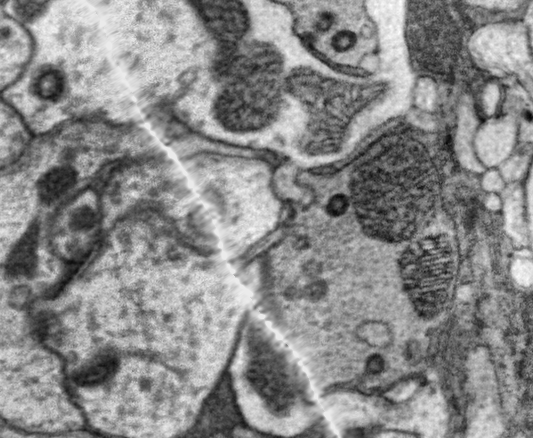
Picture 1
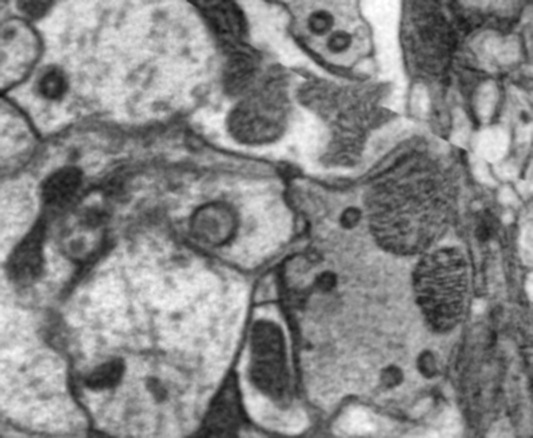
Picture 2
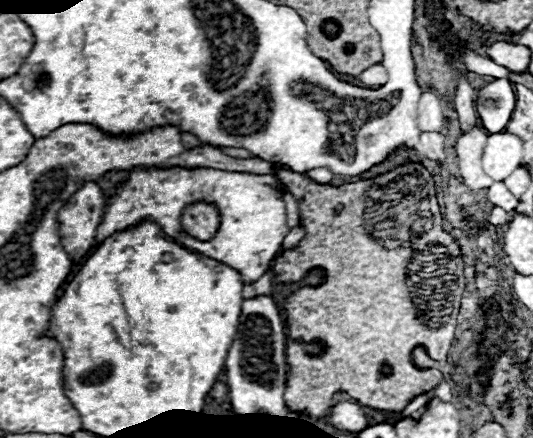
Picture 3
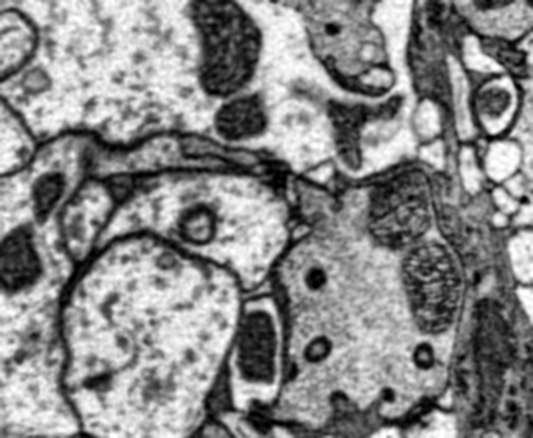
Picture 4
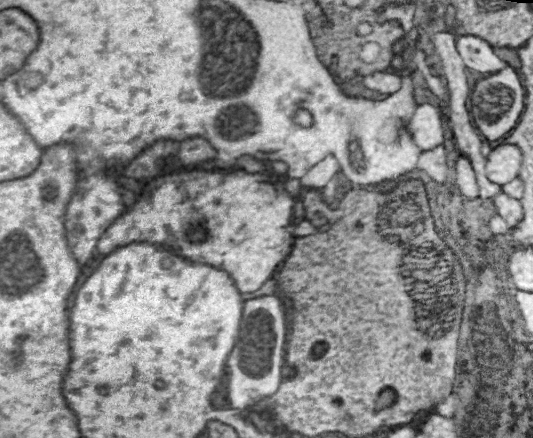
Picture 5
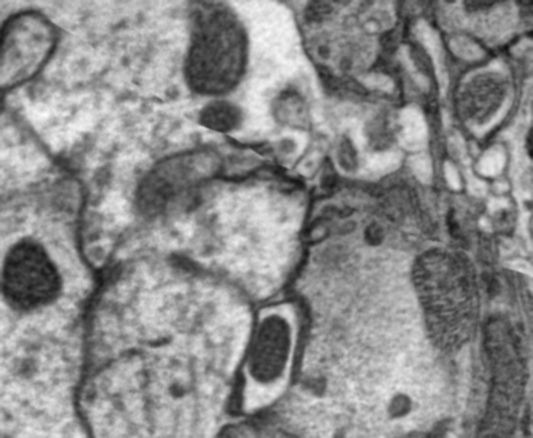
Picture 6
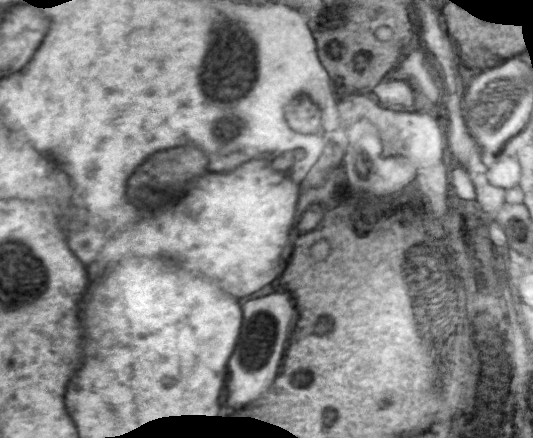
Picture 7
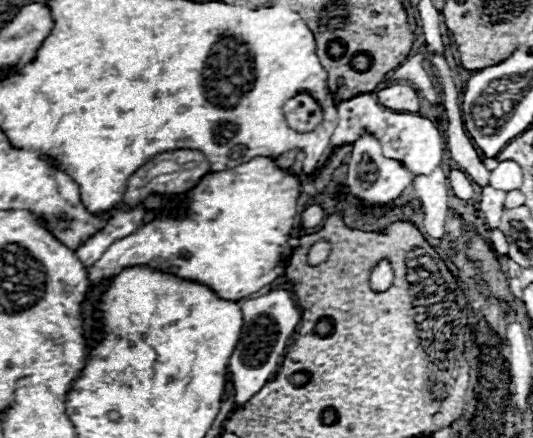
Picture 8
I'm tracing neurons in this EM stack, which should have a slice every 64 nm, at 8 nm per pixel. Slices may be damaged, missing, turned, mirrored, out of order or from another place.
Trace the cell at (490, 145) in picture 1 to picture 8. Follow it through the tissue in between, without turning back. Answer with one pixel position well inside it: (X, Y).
(508, 177)

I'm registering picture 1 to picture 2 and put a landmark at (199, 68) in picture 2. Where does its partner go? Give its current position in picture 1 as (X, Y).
(185, 55)

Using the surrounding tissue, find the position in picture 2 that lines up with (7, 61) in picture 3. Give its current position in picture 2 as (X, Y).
(17, 67)

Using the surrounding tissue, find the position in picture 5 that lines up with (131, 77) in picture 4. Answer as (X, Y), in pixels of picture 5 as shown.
(131, 77)

